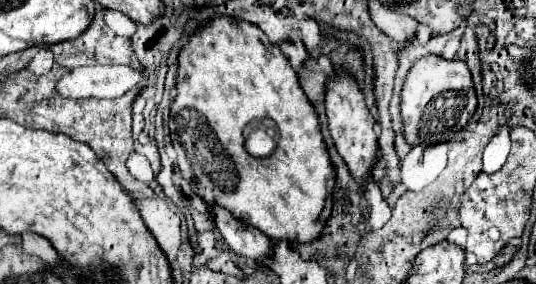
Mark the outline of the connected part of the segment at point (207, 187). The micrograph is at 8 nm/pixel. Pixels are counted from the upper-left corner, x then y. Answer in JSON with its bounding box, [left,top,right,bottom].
[169,16,335,264]

